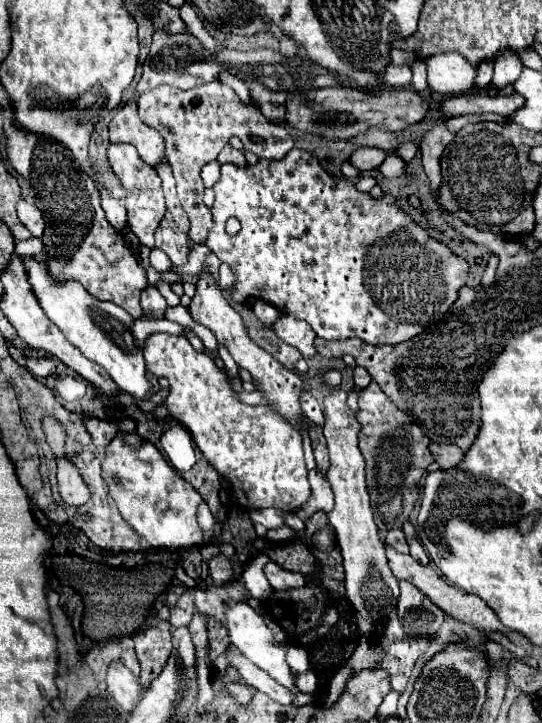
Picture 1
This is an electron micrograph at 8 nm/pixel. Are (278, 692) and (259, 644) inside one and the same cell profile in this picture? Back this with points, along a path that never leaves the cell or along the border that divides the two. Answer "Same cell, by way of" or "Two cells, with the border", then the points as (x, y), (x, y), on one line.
Two cells, with the border (238, 650), (254, 665), (260, 667), (272, 679), (287, 687), (294, 694)

